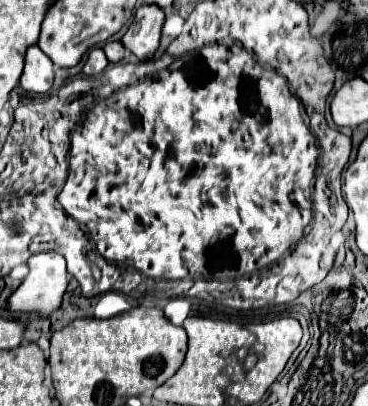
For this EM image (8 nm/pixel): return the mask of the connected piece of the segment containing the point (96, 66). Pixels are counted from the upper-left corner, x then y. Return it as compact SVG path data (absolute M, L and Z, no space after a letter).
M93 48L89 52L89 58L87 58L85 66L83 66L83 72L87 76L95 76L95 74L101 74L107 68L107 64L109 64L109 60L107 60L103 48Z

